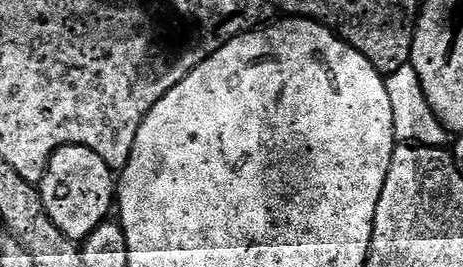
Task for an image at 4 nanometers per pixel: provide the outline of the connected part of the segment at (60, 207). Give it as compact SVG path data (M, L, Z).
M63 145L49 158L49 164L38 182L37 190L42 198L43 212L61 232L68 235L80 233L85 239L108 220L117 197L117 181L113 171L89 147Z

